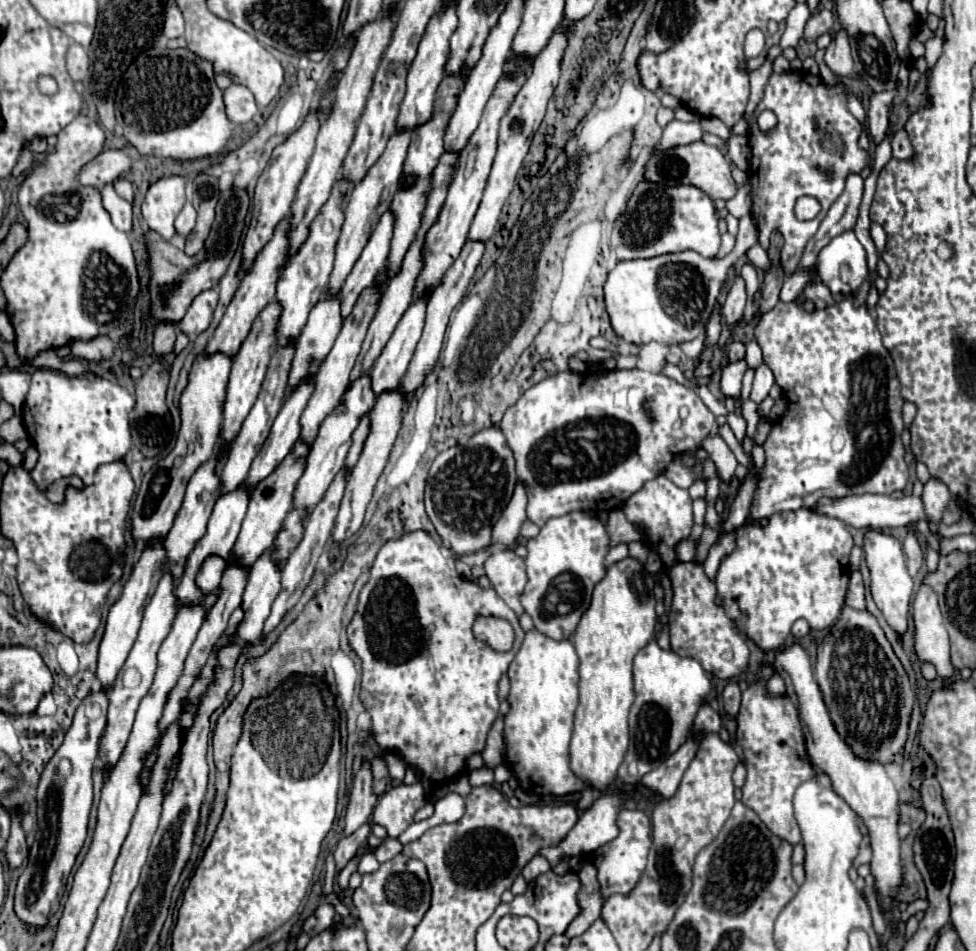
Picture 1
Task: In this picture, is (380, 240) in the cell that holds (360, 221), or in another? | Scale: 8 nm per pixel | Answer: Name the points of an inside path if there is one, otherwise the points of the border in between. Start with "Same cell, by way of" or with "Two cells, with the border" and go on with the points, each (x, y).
Two cells, with the border (339, 293), (356, 260), (360, 257), (364, 246), (368, 243), (376, 224), (380, 221), (380, 216), (390, 209)

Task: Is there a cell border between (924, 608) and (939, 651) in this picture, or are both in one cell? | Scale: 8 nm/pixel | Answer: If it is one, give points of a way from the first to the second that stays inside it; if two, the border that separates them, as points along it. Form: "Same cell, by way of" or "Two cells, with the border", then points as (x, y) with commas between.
Same cell, by way of (937, 630)

